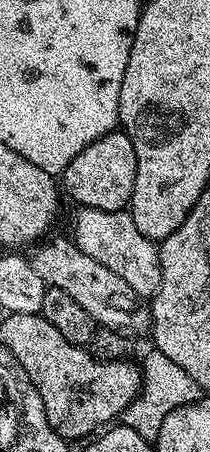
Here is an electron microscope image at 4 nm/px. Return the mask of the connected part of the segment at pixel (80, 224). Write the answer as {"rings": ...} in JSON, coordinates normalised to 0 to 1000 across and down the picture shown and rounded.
{"rings":[[[376,460],[352,480],[352,518],[343,531],[400,564],[438,564],[514,600],[552,600],[648,655],[681,662],[729,659],[762,635],[762,564],[757,544],[667,520],[648,493],[629,493],[614,469],[476,467],[471,462]]]}

